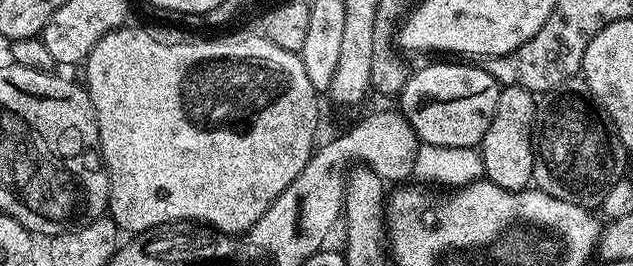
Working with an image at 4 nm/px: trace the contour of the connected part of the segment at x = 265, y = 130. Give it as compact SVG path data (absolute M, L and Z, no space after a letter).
M115 28L96 43L82 71L98 118L100 154L104 157L105 168L108 169L110 195L107 215L116 223L117 229L124 231L125 228L132 232L128 234L144 234L149 230L156 230L152 228L159 224L176 226L172 224L179 220L197 220L200 224L209 224L212 227L209 229L220 234L249 232L258 218L262 218L262 214L266 214L268 207L276 201L278 194L282 194L282 190L286 190L286 186L290 186L290 182L294 182L294 178L302 174L317 143L316 123L320 120L321 97L306 74L306 66L302 66L297 53L282 50L282 46L274 46L274 42L270 42L262 34L228 36L225 40L192 40L189 44L167 44L164 40L155 40L144 28Z

